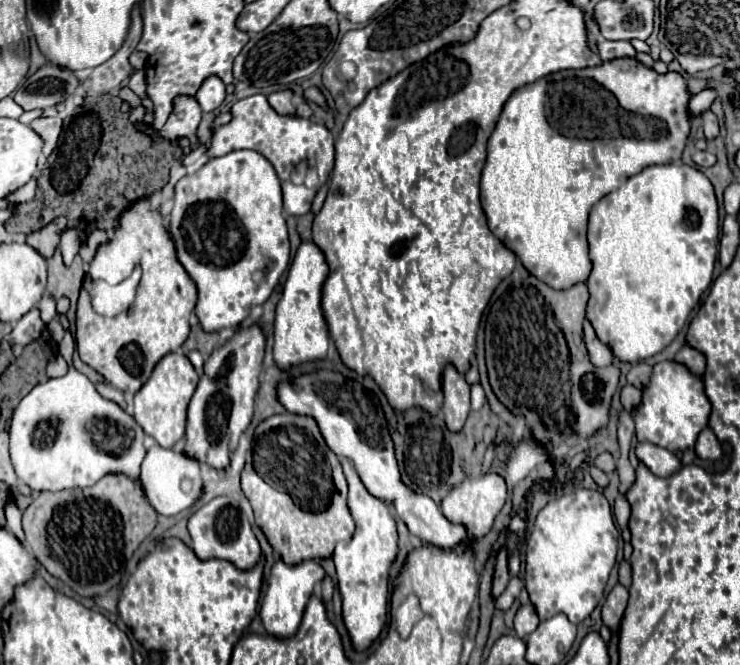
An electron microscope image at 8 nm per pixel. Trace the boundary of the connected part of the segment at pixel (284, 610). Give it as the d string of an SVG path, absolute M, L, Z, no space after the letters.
M277 560L271 568L271 580L269 580L269 588L267 594L263 598L261 604L261 620L265 630L271 636L279 636L279 638L289 638L297 632L305 606L315 590L315 584L321 582L325 576L325 570L321 568L321 564L317 560L303 560L301 564L285 564L283 560Z

